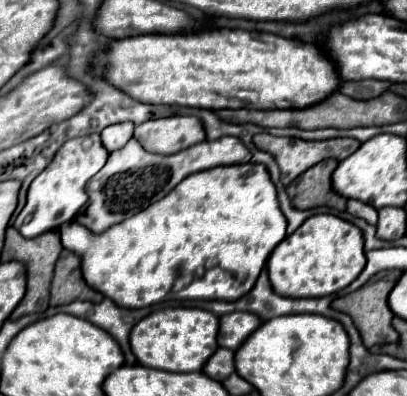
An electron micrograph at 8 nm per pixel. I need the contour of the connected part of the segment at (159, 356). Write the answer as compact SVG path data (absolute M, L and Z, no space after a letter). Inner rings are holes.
M165 307L153 311L141 319L131 331L131 349L137 355L137 361L145 367L163 369L163 371L203 371L209 357L217 351L217 331L219 317L211 311L197 307Z

